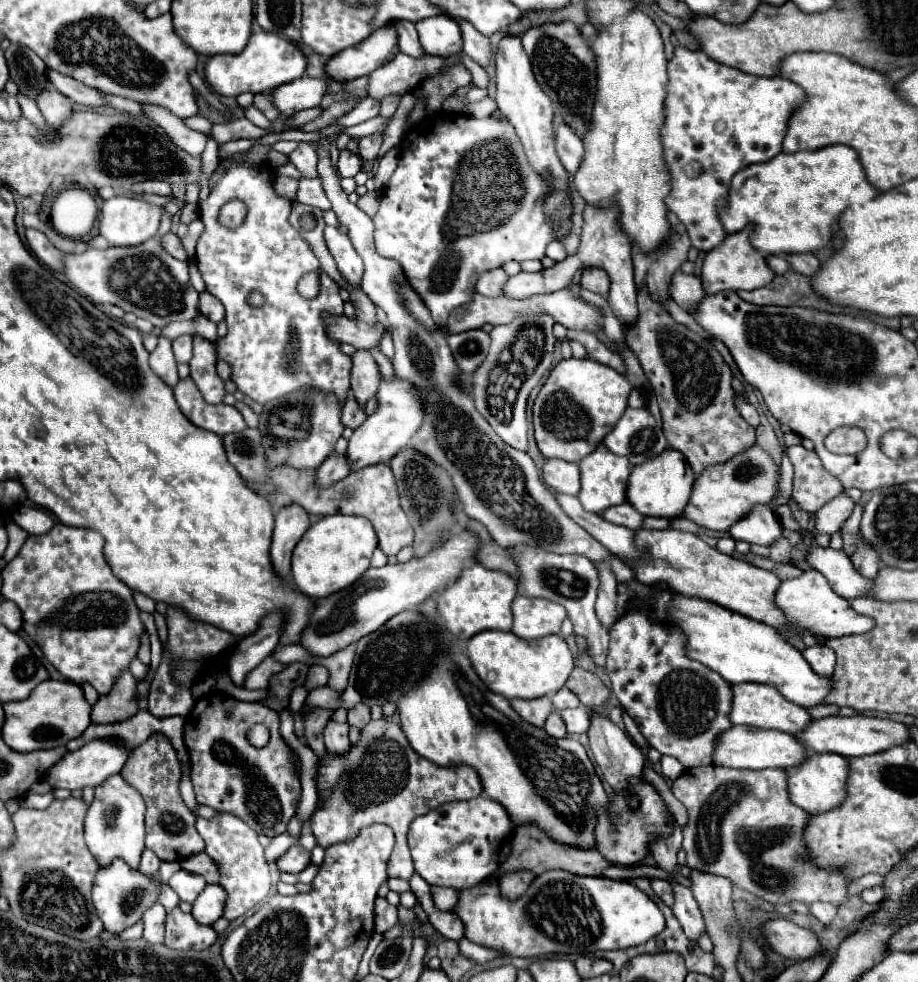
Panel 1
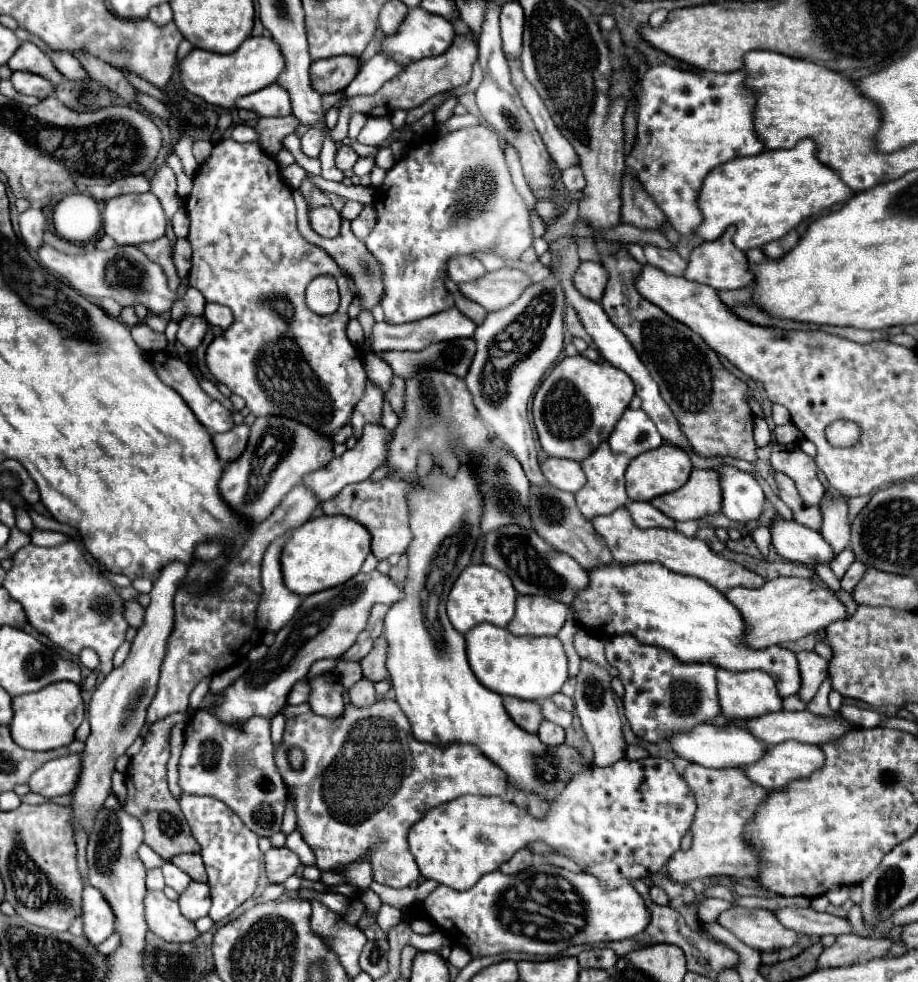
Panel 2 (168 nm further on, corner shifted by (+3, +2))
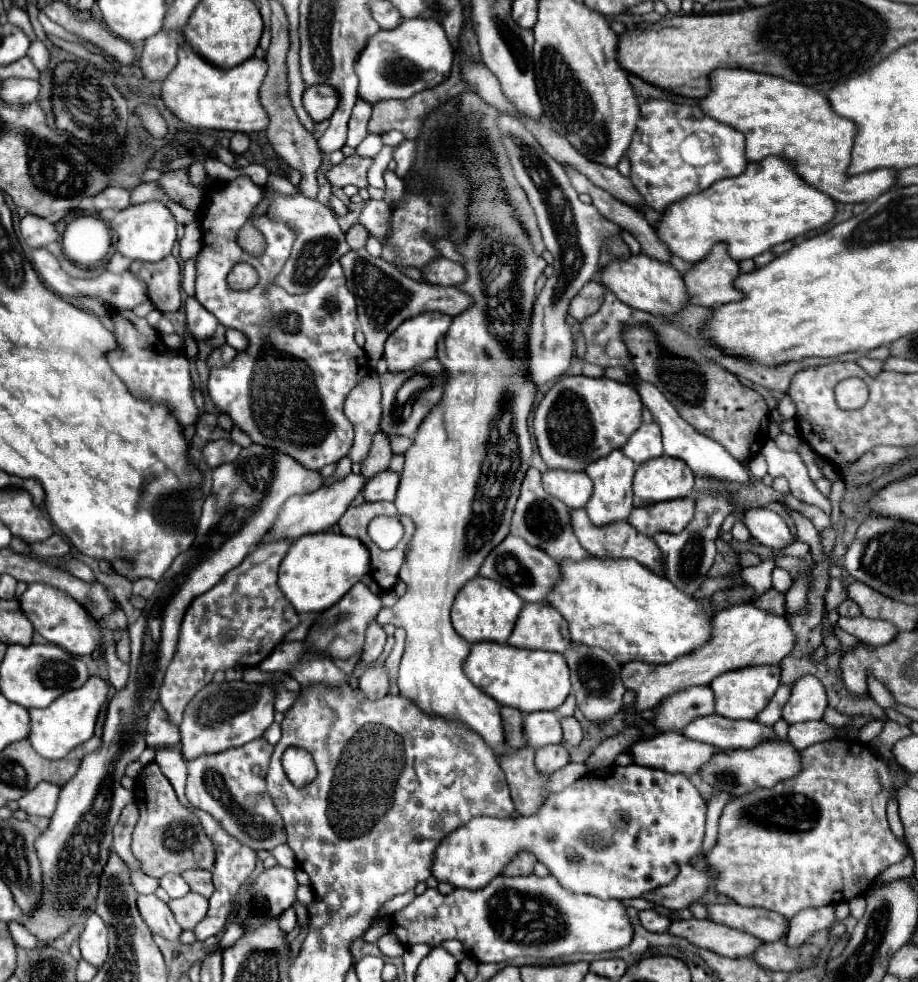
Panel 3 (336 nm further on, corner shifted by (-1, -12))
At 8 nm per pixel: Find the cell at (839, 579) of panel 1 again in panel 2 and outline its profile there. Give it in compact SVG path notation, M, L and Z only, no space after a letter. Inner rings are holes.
M773 520L771 534L775 550L791 562L817 566L817 564L831 564L835 560L833 548L823 540L819 532L805 528L793 520Z

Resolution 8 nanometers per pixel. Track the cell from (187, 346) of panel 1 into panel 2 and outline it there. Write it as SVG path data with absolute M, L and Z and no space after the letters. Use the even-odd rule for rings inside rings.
M189 316L189 318L185 318L185 320L179 324L177 342L183 344L189 352L193 352L193 350L201 344L201 340L203 340L207 328L209 328L209 324L207 324L205 318Z

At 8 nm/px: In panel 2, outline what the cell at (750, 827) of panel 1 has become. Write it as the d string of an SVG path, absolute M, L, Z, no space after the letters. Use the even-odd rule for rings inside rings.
M689 764L681 776L697 802L695 818L691 824L693 842L689 850L677 850L669 858L667 874L681 884L695 878L709 878L713 874L755 880L755 850L751 850L747 842L743 842L743 826L751 822L755 806L759 806L759 802L763 802L769 792L751 782L741 768L715 770L699 764Z

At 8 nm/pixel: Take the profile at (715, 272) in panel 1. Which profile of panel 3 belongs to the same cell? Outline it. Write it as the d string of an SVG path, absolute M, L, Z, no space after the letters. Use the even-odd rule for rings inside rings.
M715 244L709 256L693 264L693 268L683 276L689 304L715 308L719 304L739 300L741 294L733 288L733 280L737 276L739 264L727 254L727 246Z

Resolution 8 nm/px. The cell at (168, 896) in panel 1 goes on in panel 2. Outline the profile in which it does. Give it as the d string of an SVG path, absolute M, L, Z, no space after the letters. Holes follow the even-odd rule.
M159 868L147 870L147 888L149 888L149 890L163 890L163 888L165 888L163 874L161 874Z

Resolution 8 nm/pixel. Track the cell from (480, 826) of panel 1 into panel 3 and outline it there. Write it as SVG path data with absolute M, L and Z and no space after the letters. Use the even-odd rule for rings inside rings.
M637 764L621 766L619 770L611 766L591 772L561 792L549 796L543 808L533 816L519 816L517 820L479 816L457 828L439 844L433 860L433 876L439 882L455 884L455 888L479 890L489 884L491 878L499 876L515 854L529 850L549 868L559 884L571 892L593 894L603 900L639 898L653 888L669 884L681 866L701 856L705 812L707 804L685 774L667 774L663 770Z

